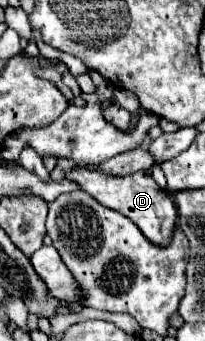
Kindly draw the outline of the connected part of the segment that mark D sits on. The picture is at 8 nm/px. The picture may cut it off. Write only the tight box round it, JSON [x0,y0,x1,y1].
[68,167,178,247]

